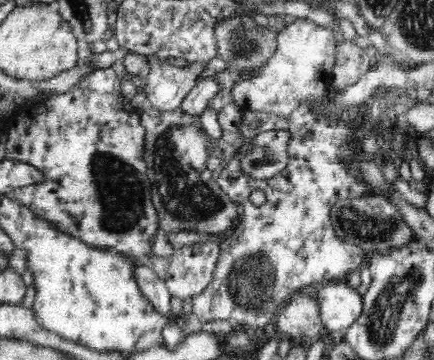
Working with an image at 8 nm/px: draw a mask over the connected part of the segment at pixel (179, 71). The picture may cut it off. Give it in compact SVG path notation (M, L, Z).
M152 57L148 58L148 61L149 73L145 90L150 101L149 107L158 111L178 109L190 89L194 88L204 63L176 68Z

